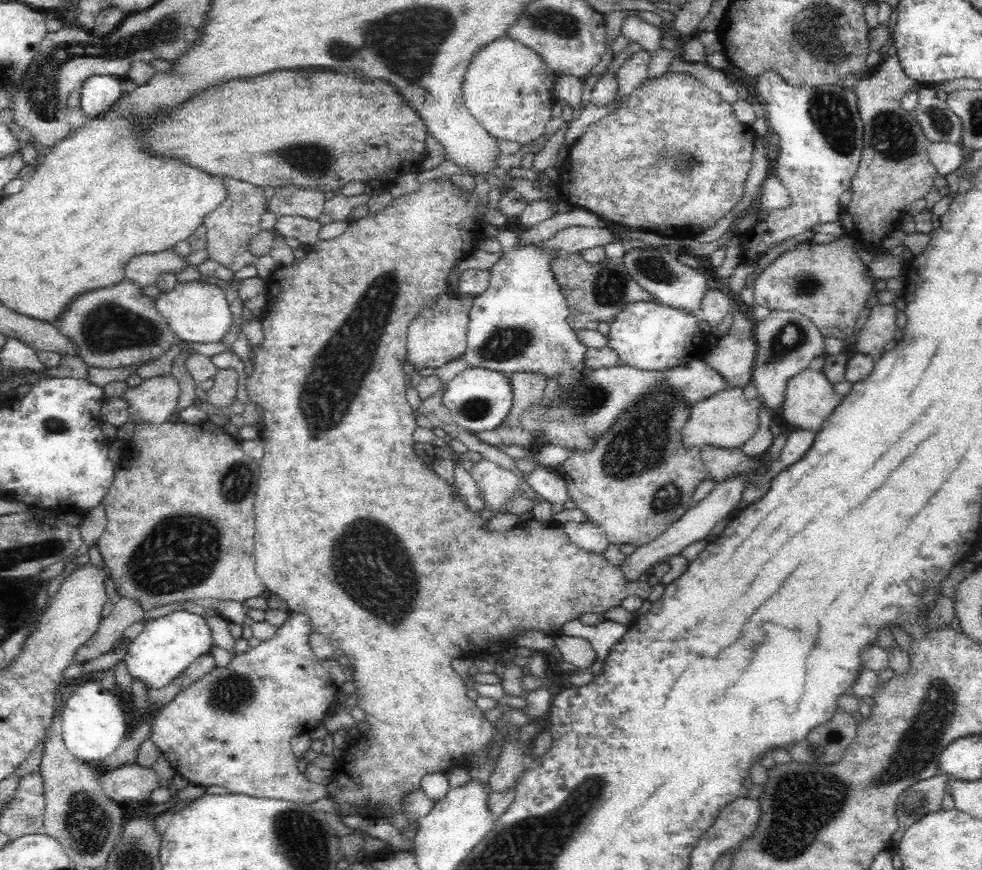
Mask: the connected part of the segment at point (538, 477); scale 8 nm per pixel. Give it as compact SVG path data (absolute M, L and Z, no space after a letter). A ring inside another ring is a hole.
M538 466L521 480L526 480L536 493L544 497L544 501L554 506L563 506L569 500L567 485L559 471Z

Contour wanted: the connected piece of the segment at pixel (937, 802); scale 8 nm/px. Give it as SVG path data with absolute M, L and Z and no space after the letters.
M938 773L932 778L916 782L900 794L896 808L898 828L892 838L893 845L901 842L905 830L923 814L941 809L949 781L950 778L946 774Z

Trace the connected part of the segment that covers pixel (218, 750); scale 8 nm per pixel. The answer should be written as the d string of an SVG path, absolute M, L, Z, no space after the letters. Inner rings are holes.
M289 612L287 619L278 628L276 634L274 634L274 638L268 641L261 641L258 646L254 646L254 648L249 647L248 650L244 650L241 654L232 653L230 664L226 664L226 666L214 665L199 679L196 679L196 682L181 690L168 704L165 704L160 712L151 718L152 724L150 724L148 740L160 750L164 758L168 759L168 762L170 762L175 772L187 778L192 785L208 787L214 784L216 786L224 786L232 794L256 795L258 798L288 799L288 801L308 804L312 804L312 802L320 798L327 797L329 784L320 784L320 782L308 780L306 773L302 774L298 770L298 766L296 765L297 758L291 749L291 742L294 736L309 733L311 730L322 725L322 720L328 715L330 704L336 700L337 696L335 693L336 685L330 679L324 667L322 667L321 660L312 653L310 645L308 645L308 634L310 633L309 618L303 614Z

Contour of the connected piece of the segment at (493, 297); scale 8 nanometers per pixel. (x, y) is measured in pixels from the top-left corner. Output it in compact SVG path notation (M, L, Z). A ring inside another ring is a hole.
M507 228L498 230L496 238L500 241L502 254L489 270L488 288L474 298L467 330L467 349L460 358L471 368L494 370L505 375L510 372L544 372L547 379L558 377L558 390L568 392L570 386L578 384L582 370L586 368L582 364L586 346L567 322L568 303L549 269L549 262L562 254L544 252L535 243L518 245L519 234Z

